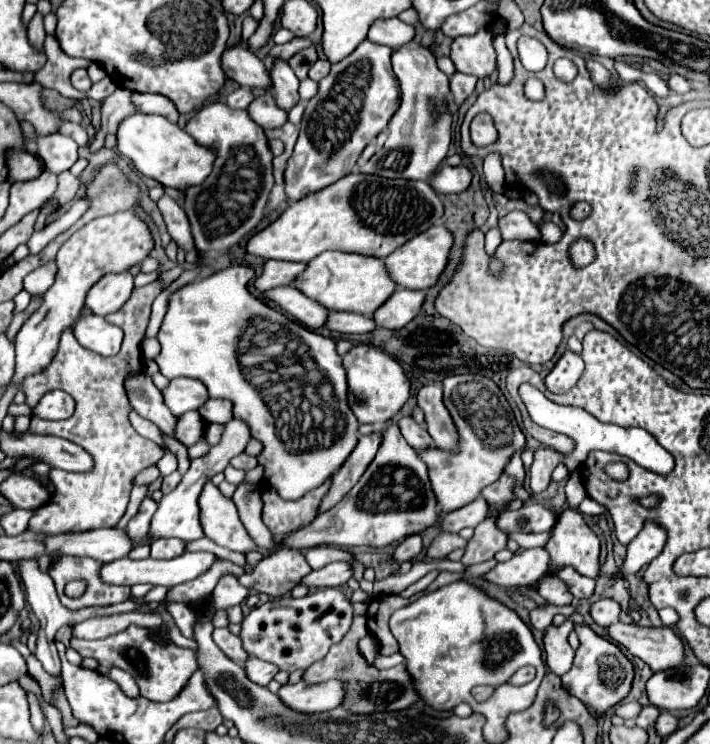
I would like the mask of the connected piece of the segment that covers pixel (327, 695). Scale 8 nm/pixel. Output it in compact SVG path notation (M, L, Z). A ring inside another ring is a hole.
M301 680L297 684L285 684L277 692L277 696L287 708L307 715L333 710L341 704L343 694L343 684L333 680L313 685L305 684Z

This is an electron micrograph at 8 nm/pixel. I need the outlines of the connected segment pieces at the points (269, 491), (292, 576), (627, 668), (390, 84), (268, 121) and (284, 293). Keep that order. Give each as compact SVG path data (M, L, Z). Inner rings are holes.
M329 482L315 488L313 492L305 494L299 500L287 502L273 492L273 488L265 488L261 492L263 496L263 522L273 532L273 536L281 538L305 524L309 524L317 514L317 504L321 502L321 496L327 492Z
M277 550L265 556L253 570L253 574L243 574L239 583L259 594L283 596L291 592L311 568L305 556L297 550Z
M585 624L575 626L575 632L579 636L579 648L575 652L571 670L561 676L563 688L581 700L585 706L597 710L599 714L605 714L609 708L619 704L631 692L631 684L635 676L633 664L621 652L619 646L615 646L607 638L597 636L589 626ZM593 680L595 680L595 688L593 688Z
M361 42L351 56L333 64L329 76L319 82L319 92L307 102L299 138L285 170L285 194L299 200L347 176L363 148L387 128L399 108L399 84L391 70L391 48Z
M265 92L263 96L257 96L249 108L249 118L259 124L261 128L279 128L287 122L287 112L281 112L281 108L277 108L273 94Z
M293 286L271 288L265 292L265 298L275 308L279 308L283 314L295 318L309 330L317 330L325 322L327 310L321 304L317 304L317 302L309 300L307 296L303 296L301 292L297 292L297 288L293 288Z

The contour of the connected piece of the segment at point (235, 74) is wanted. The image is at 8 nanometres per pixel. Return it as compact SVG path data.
M241 44L225 48L221 56L221 68L225 70L227 78L239 82L245 88L251 88L251 90L271 88L271 78L263 62L249 48Z

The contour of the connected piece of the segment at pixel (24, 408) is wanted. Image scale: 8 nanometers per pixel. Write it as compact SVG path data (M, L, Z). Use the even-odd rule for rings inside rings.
M51 390L39 400L39 404L35 408L30 409L25 403L19 405L11 403L8 414L41 416L45 420L67 420L67 418L71 418L73 408L75 408L75 402L69 394L65 394L61 390Z

